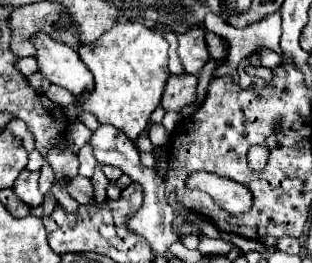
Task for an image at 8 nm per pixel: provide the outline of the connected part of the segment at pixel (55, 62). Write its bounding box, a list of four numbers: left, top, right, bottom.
[30,33,94,95]

